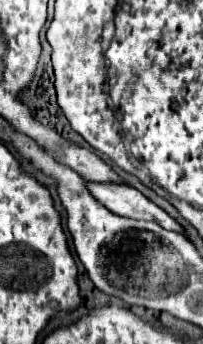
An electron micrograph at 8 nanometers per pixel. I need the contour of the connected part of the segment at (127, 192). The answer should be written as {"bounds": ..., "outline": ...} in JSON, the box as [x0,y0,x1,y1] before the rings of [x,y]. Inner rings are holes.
{"bounds":[86,180,184,232],"outline":[[[86,180],[86,188],[102,206],[106,206],[110,212],[114,212],[118,216],[126,216],[126,218],[130,216],[136,220],[152,220],[152,222],[158,222],[160,226],[164,226],[166,230],[184,232],[180,228],[180,224],[174,218],[170,218],[160,206],[156,206],[142,192],[138,192],[136,188],[132,188],[128,184]]]}

